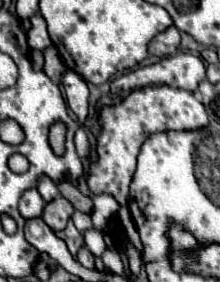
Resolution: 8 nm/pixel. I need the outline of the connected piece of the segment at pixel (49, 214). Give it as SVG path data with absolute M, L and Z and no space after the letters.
M57 197L57 201L51 201L49 205L45 205L43 209L43 221L51 227L51 231L63 231L67 227L67 221L73 215L73 207L65 197Z

